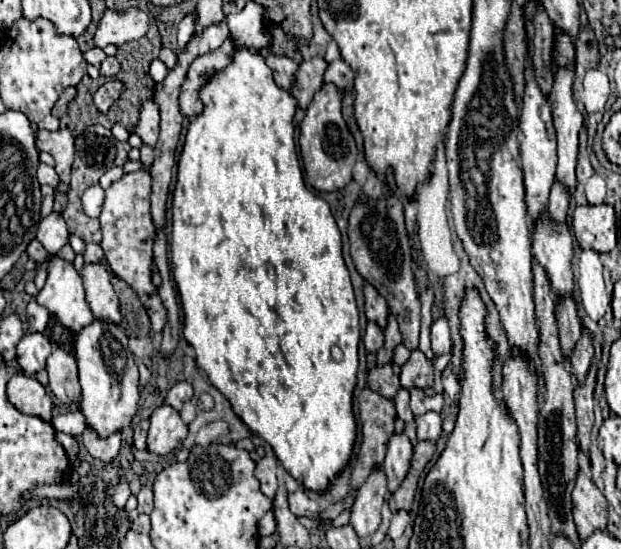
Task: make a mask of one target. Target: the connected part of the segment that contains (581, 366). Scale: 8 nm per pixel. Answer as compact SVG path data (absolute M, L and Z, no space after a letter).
M582 330L582 338L578 340L576 348L574 348L574 354L570 358L570 364L574 368L574 376L578 382L584 380L586 372L588 372L588 366L592 362L592 356L594 356L594 346L592 346L592 336Z

